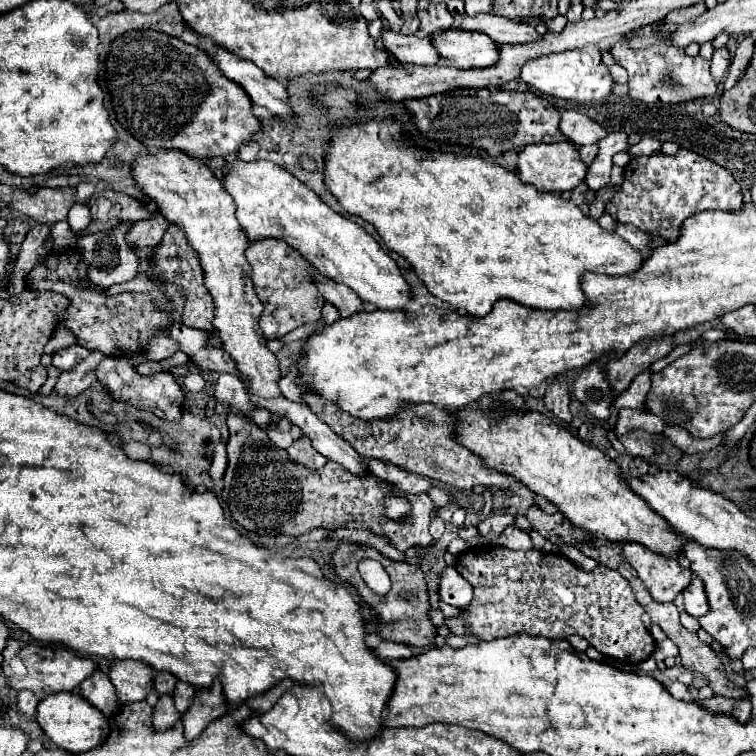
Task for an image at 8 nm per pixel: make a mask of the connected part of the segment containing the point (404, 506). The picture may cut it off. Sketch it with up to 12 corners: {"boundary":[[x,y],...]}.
{"boundary":[[388,496],[386,512],[390,520],[406,520],[408,502]]}

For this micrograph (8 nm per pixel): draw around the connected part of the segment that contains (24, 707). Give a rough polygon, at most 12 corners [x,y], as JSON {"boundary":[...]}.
{"boundary":[[24,690],[18,694],[18,710],[32,718],[38,698]]}

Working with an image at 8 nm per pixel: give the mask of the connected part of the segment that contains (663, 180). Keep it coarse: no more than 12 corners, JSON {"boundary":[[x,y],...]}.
{"boundary":[[690,150],[632,158],[606,210],[674,242],[740,210],[734,176]]}

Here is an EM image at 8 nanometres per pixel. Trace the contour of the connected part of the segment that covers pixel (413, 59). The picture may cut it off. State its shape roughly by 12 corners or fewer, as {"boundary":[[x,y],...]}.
{"boundary":[[382,28],[384,46],[402,64],[446,64],[428,38]]}

